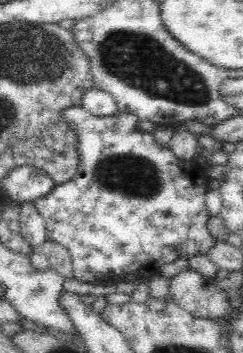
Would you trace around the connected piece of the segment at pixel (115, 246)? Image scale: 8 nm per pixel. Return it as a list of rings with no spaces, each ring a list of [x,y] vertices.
[[[80,105],[61,111],[61,120],[77,134],[80,158],[76,177],[57,184],[44,197],[32,202],[43,217],[47,238],[69,250],[73,277],[97,285],[149,279],[165,263],[182,262],[194,255],[204,255],[216,240],[207,230],[210,218],[205,195],[210,179],[201,162],[175,158],[171,148],[161,148],[151,132],[137,130],[139,118],[127,112],[96,116]]]

